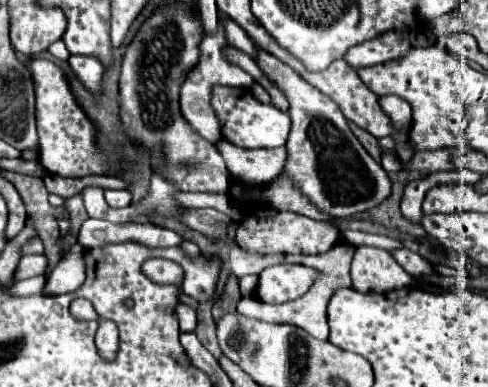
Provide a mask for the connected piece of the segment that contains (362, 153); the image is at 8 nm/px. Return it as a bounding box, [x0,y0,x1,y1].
[257,49,391,219]

